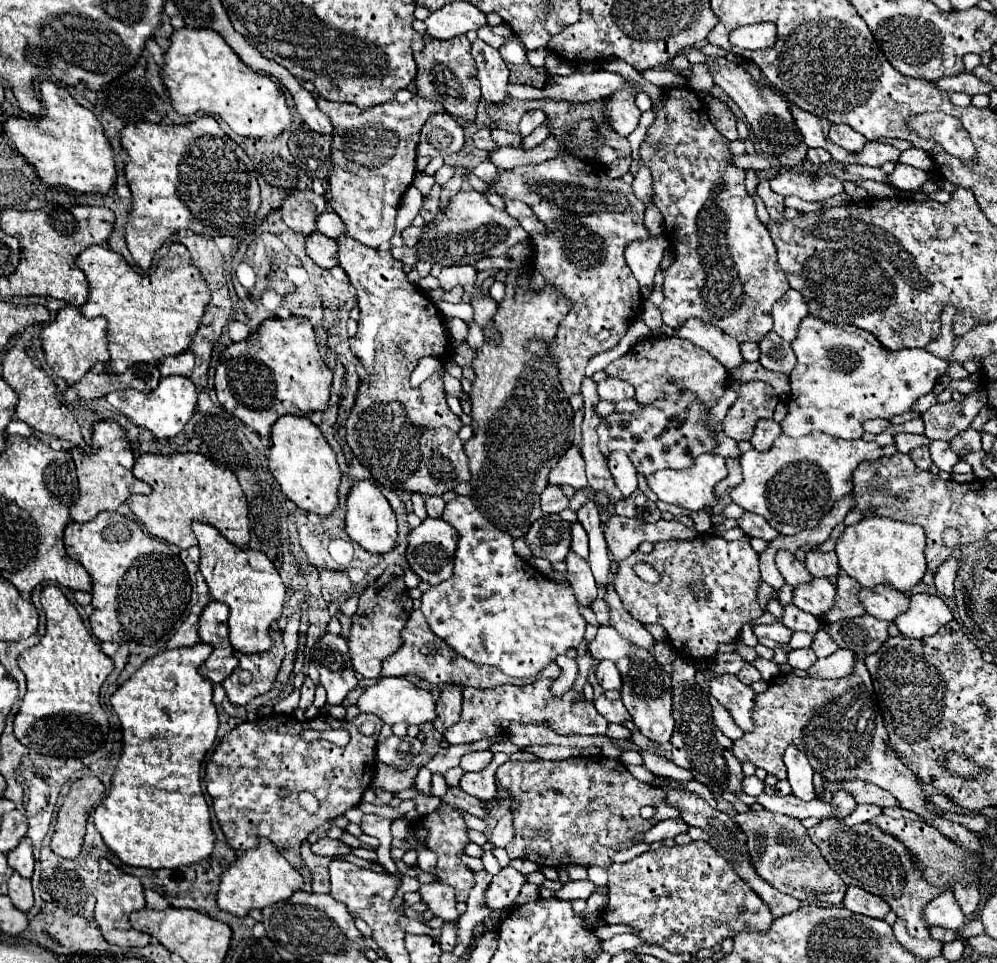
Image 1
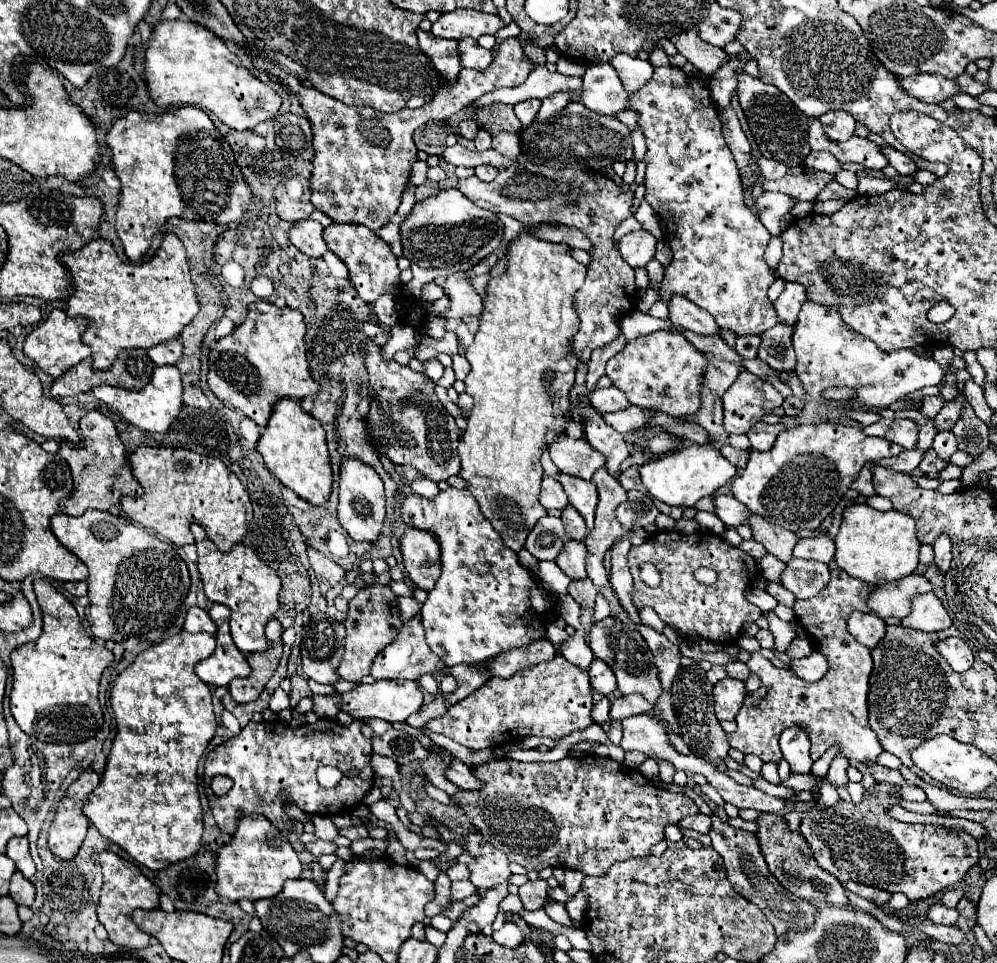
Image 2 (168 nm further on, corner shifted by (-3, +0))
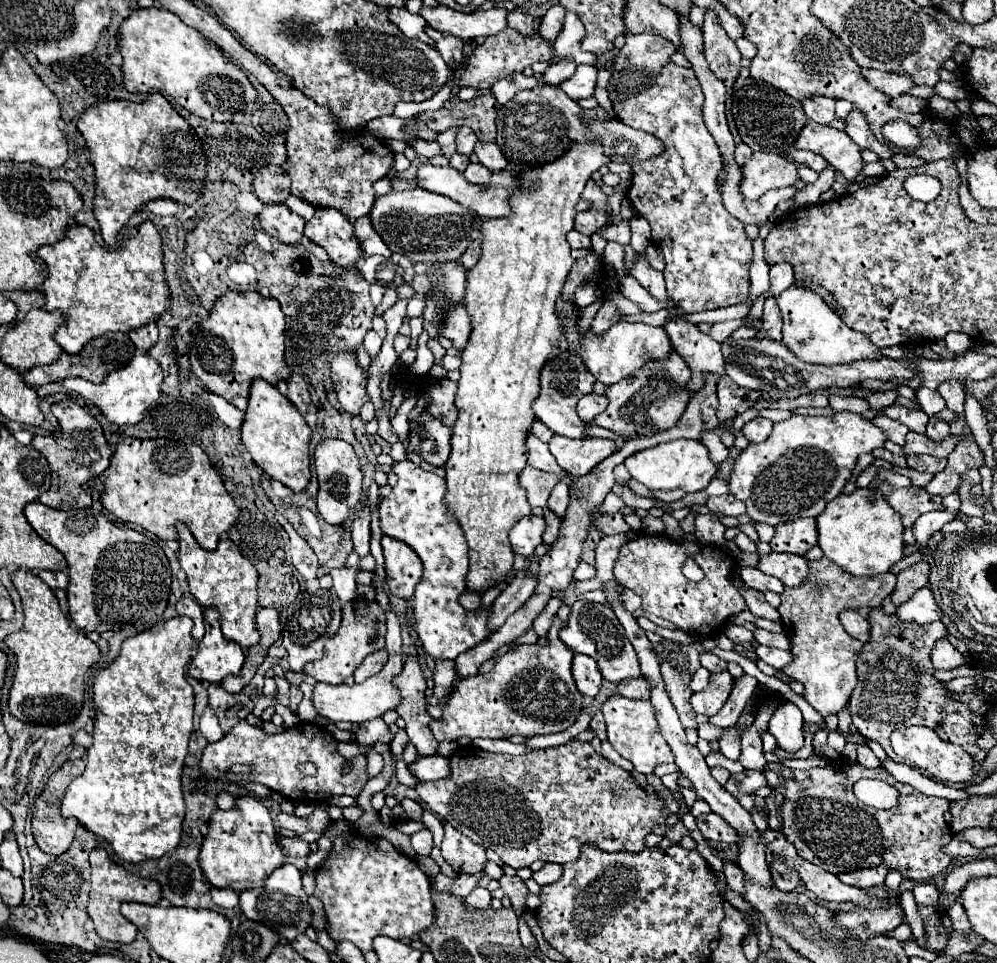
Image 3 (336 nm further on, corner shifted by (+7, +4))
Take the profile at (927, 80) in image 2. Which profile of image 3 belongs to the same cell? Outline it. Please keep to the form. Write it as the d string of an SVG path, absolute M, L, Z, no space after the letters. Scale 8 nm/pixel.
M861 68L861 74L873 88L877 88L879 92L887 96L907 94L907 90L915 86L909 78L903 78L899 74L889 74L889 72L879 72L879 70L869 70L869 68Z

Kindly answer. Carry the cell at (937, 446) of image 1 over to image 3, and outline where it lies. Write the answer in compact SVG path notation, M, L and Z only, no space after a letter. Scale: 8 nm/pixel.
M931 416L929 418L929 424L927 424L927 436L935 442L951 436L951 430L949 430L949 424L945 420L941 420L939 416Z

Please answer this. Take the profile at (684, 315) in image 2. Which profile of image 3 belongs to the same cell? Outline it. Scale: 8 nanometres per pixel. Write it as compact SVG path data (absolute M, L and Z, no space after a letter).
M637 252L637 258L629 270L629 274L657 300L665 302L669 300L667 298L667 290L665 290L665 280L663 280L663 274L653 270L645 258L645 252Z

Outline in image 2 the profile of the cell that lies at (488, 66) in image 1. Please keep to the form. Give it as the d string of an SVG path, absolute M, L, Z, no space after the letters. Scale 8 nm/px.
M461 38L459 40L459 54L465 68L471 70L487 70L493 62L493 54L485 48L481 48L473 38Z

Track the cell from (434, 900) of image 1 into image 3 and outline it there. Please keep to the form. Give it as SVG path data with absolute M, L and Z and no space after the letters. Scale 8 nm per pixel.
M485 872L479 874L461 874L455 882L453 882L453 890L451 894L455 896L469 896L473 892L473 888L477 886L477 882L485 876Z

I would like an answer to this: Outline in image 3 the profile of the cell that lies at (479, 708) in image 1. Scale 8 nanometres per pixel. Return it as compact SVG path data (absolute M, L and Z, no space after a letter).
M553 616L547 644L515 646L501 656L489 674L475 674L461 680L451 692L441 720L429 724L433 736L441 740L467 738L509 738L515 734L537 736L563 732L581 714L581 694L571 676L573 652L559 642L563 622Z

